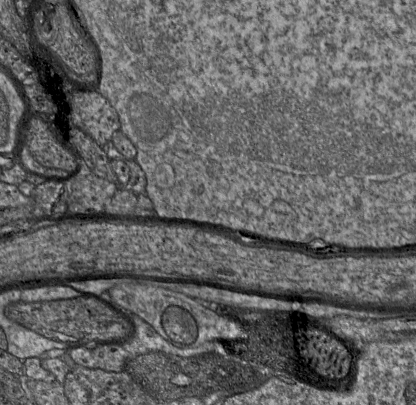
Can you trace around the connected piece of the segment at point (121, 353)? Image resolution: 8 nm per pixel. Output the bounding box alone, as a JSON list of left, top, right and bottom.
[69,345,134,372]

